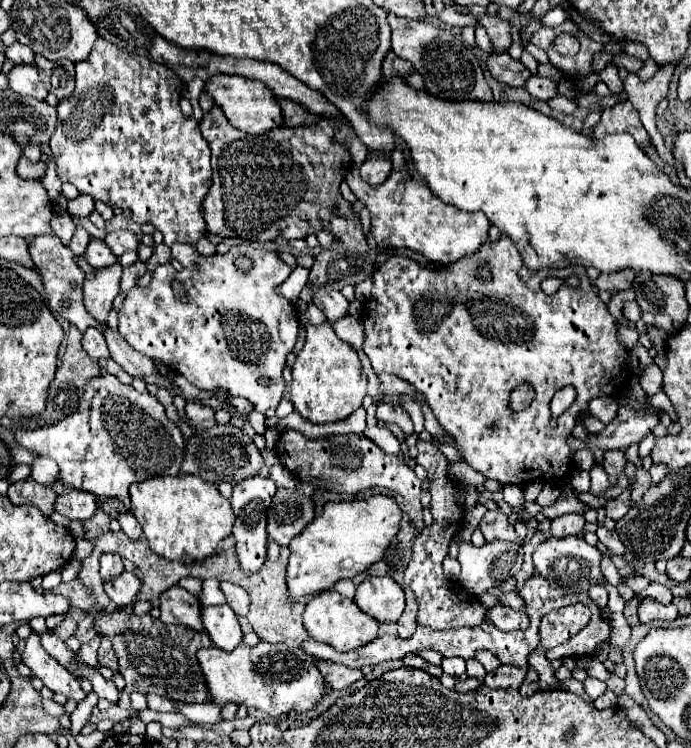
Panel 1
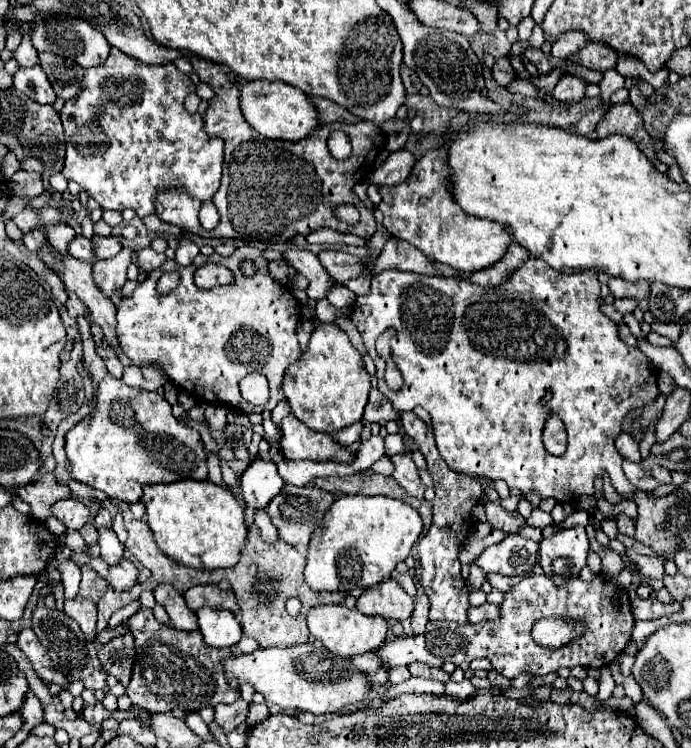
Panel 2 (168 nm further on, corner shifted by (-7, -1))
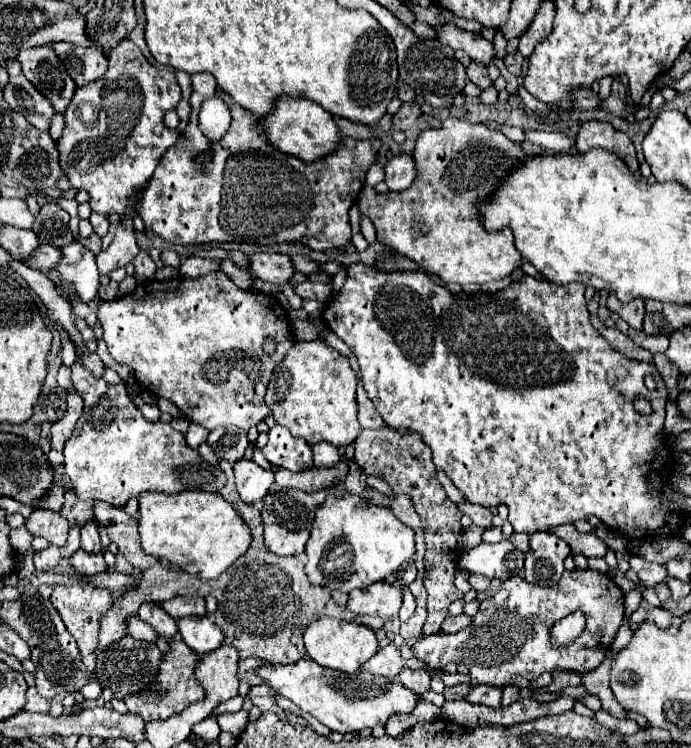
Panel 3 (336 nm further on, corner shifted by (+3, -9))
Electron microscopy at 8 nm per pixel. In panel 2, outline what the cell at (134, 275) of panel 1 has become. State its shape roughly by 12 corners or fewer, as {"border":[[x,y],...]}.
{"border":[[152,248],[138,252],[140,270],[156,270],[166,256],[156,254]]}

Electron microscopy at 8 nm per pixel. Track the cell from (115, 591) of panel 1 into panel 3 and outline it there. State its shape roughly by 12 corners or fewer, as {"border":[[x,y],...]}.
{"border":[[82,548],[72,554],[70,564],[86,576],[108,568],[102,554]]}

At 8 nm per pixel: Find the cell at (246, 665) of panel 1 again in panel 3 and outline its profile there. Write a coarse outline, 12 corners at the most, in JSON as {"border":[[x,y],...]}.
{"border":[[310,658],[258,676],[332,732],[386,726],[418,696]]}

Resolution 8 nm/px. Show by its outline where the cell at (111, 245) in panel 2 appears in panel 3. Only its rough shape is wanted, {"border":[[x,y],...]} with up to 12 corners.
{"border":[[80,242],[56,266],[62,296],[90,302],[98,292],[96,256]]}

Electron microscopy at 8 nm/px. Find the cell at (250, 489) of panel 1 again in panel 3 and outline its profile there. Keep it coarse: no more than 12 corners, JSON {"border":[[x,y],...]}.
{"border":[[254,460],[234,462],[238,494],[244,502],[262,500],[274,472]]}

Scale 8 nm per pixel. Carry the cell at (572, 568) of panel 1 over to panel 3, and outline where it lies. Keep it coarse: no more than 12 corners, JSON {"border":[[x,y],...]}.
{"border":[[534,532],[526,582],[554,586],[570,546],[552,532]]}

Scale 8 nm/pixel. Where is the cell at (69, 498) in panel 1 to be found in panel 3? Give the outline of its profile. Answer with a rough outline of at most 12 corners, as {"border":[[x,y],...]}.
{"border":[[52,510],[28,516],[26,530],[64,546],[68,520]]}

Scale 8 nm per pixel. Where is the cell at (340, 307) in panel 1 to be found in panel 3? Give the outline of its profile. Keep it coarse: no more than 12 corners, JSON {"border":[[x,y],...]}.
{"border":[[250,254],[250,270],[260,280],[286,284],[294,274],[290,256]]}

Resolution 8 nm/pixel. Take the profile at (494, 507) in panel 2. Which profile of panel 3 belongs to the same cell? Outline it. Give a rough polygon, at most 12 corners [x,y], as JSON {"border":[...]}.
{"border":[[444,472],[438,480],[462,514],[476,526],[490,528],[492,512],[484,506],[466,502]]}

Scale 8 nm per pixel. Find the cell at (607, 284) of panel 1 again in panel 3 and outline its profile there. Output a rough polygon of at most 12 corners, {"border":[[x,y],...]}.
{"border":[[610,294],[608,310],[642,330],[644,300],[622,304]]}

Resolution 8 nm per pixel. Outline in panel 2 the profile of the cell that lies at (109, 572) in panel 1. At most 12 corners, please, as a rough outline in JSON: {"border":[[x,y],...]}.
{"border":[[98,528],[100,556],[104,562],[120,562],[124,548],[114,530]]}

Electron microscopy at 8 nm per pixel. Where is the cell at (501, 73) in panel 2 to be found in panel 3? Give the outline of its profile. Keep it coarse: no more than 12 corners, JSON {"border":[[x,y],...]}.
{"border":[[470,62],[466,76],[480,90],[492,86],[484,64]]}

